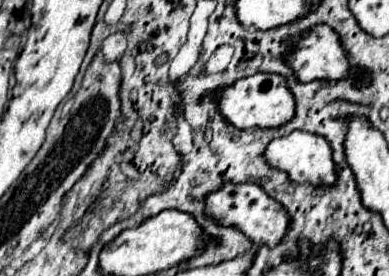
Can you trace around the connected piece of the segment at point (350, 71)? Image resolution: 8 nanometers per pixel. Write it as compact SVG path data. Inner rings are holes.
M319 24L311 32L307 32L303 36L297 36L293 40L293 46L297 46L297 48L287 58L287 64L295 70L295 74L301 82L351 78L353 86L367 86L367 74L363 74L363 70L359 70L359 66L351 66L351 62L347 58L347 52L343 50L343 46L339 42L339 36L335 34L333 28L329 28L325 24Z

